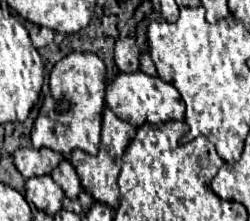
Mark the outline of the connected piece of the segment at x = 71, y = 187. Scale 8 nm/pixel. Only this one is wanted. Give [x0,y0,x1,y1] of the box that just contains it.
[50,159,82,199]

